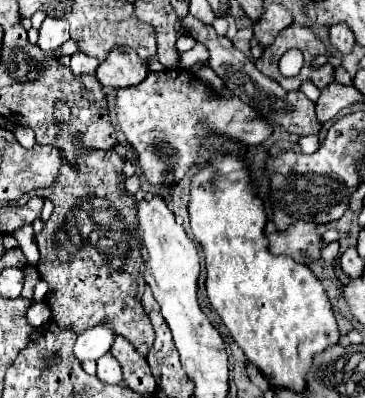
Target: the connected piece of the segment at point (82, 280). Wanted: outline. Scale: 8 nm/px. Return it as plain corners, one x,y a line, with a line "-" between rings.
76,148
76,152
78,158
74,164
62,154
62,166
52,186
31,191
23,197
27,202
38,194
54,202
52,216
36,236
40,248
40,262
36,268
40,278
50,286
44,298
50,308
50,322
36,328
28,340
34,342
42,338
50,324
56,324
60,330
72,330
74,334
82,334
98,324
110,324
116,334
124,336
140,356
146,358
154,342
154,330
138,300
142,258
134,200
124,192
124,158
114,148

